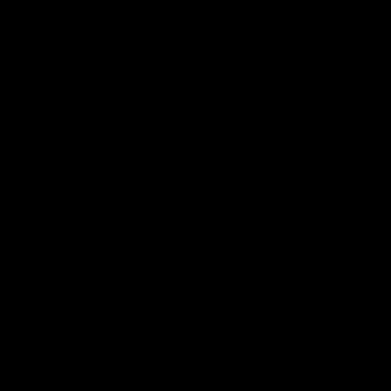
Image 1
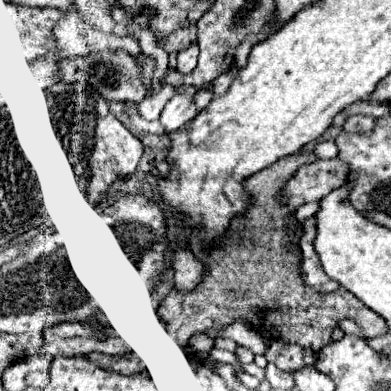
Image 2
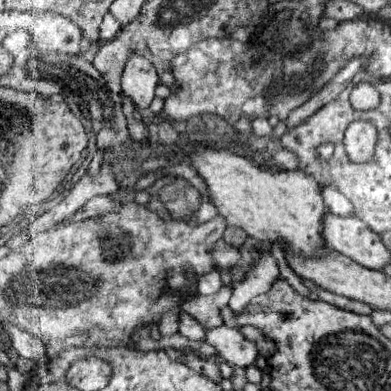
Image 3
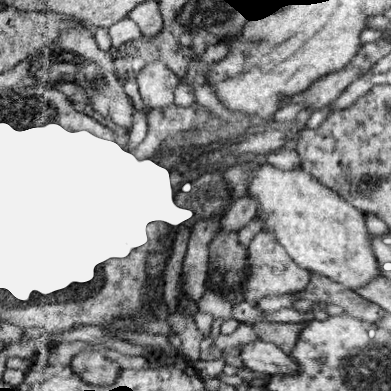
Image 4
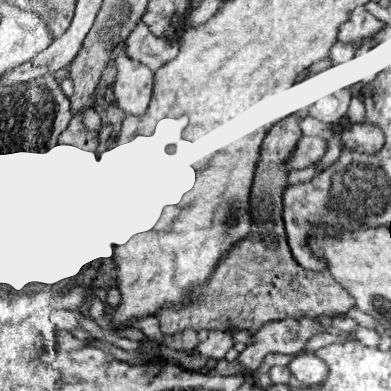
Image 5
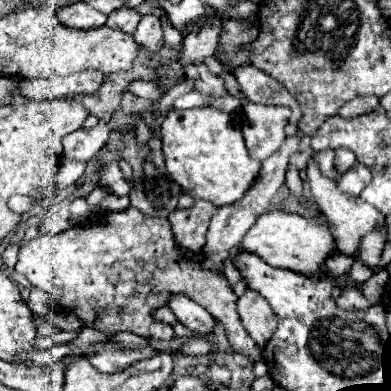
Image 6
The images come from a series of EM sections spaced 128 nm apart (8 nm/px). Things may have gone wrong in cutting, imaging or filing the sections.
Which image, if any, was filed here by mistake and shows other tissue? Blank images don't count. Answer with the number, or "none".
none

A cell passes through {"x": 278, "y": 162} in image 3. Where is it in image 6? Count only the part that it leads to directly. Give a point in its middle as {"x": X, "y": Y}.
{"x": 326, "y": 158}

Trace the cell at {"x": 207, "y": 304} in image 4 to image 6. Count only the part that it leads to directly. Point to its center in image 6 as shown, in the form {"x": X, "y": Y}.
{"x": 334, "y": 361}

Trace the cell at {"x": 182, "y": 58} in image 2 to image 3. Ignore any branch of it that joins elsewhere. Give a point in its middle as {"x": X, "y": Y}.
{"x": 128, "y": 7}

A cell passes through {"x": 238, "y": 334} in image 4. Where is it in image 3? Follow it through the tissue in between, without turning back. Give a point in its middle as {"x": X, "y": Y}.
{"x": 188, "y": 326}

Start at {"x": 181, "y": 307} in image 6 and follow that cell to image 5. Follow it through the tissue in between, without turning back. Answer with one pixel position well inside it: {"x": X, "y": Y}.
{"x": 309, "y": 370}

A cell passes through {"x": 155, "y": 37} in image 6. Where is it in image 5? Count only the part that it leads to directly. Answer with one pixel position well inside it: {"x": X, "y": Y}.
{"x": 134, "y": 87}

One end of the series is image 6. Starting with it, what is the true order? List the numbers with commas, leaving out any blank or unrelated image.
6, 3, 4, 2, 5

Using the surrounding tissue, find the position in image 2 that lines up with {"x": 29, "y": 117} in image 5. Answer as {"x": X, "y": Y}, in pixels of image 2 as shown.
{"x": 76, "y": 124}

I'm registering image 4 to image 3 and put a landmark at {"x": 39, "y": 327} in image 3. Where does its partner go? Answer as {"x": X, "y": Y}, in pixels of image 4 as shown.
{"x": 44, "y": 319}

